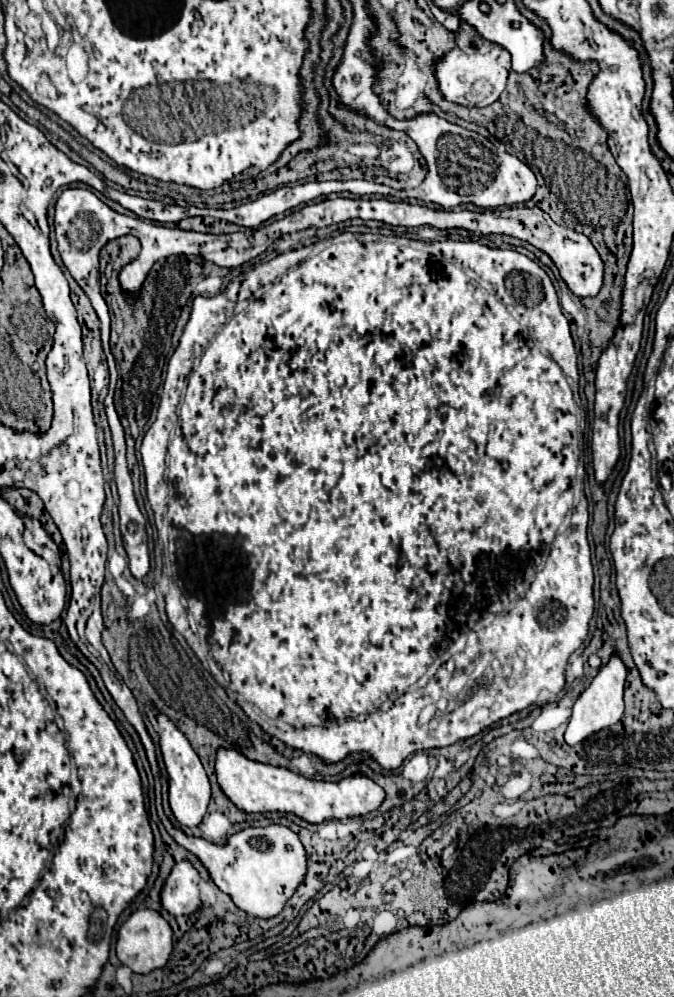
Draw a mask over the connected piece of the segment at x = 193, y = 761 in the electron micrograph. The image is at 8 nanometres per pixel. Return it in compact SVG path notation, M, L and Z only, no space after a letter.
M158 714L158 736L160 736L160 750L164 756L168 778L170 778L170 808L180 824L198 826L210 804L210 782L202 768L202 762L198 754L192 750L186 736L164 714Z

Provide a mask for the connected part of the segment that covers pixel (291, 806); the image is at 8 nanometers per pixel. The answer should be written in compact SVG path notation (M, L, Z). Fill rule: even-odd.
M218 748L218 784L222 792L232 800L236 808L242 812L290 812L298 818L320 824L324 820L344 820L366 816L368 812L380 808L384 802L384 790L366 776L352 776L342 782L324 782L324 780L308 780L300 774L294 774L286 768L276 768L270 764L260 764L248 760L238 750Z

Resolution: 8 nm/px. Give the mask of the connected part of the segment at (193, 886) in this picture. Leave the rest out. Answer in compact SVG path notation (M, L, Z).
M188 860L176 862L160 894L162 906L175 917L190 916L200 912L202 900L198 892L198 882L200 874Z

